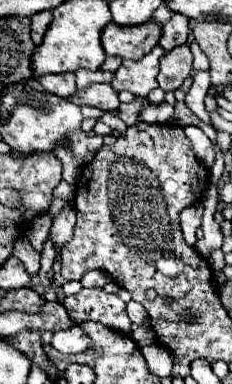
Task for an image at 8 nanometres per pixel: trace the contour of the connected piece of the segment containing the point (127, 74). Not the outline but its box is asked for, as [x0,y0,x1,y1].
[115,45,165,99]

